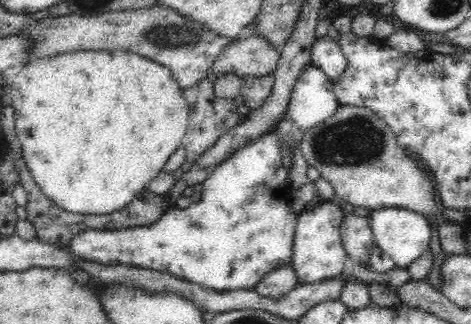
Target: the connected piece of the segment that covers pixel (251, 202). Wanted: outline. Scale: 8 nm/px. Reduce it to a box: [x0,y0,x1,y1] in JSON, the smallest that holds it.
[65,63,338,292]

